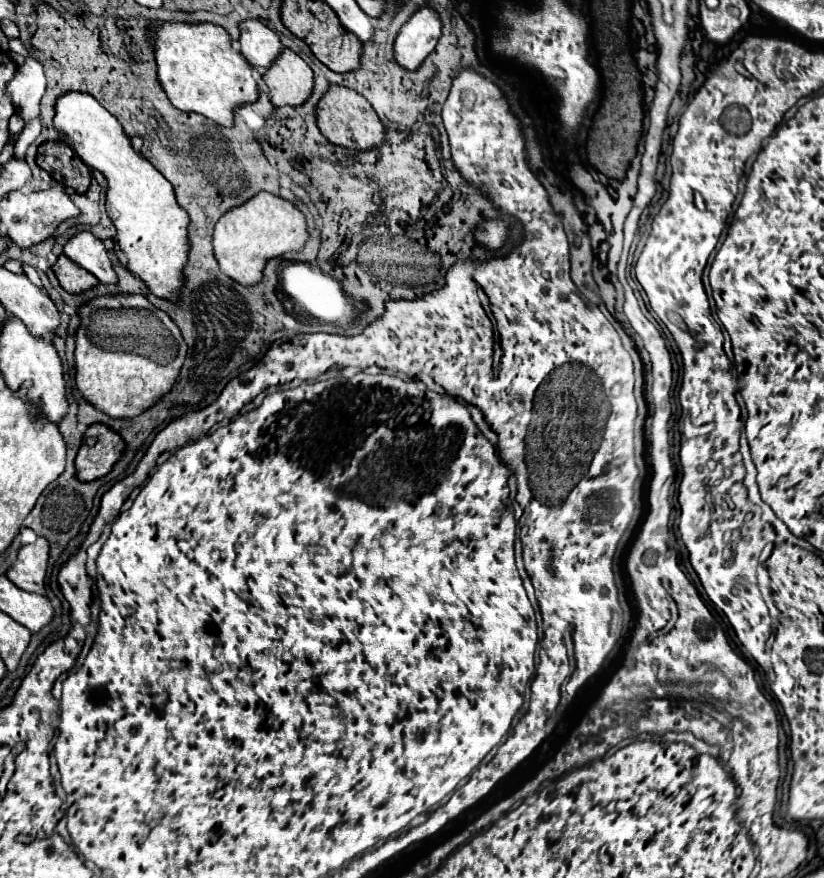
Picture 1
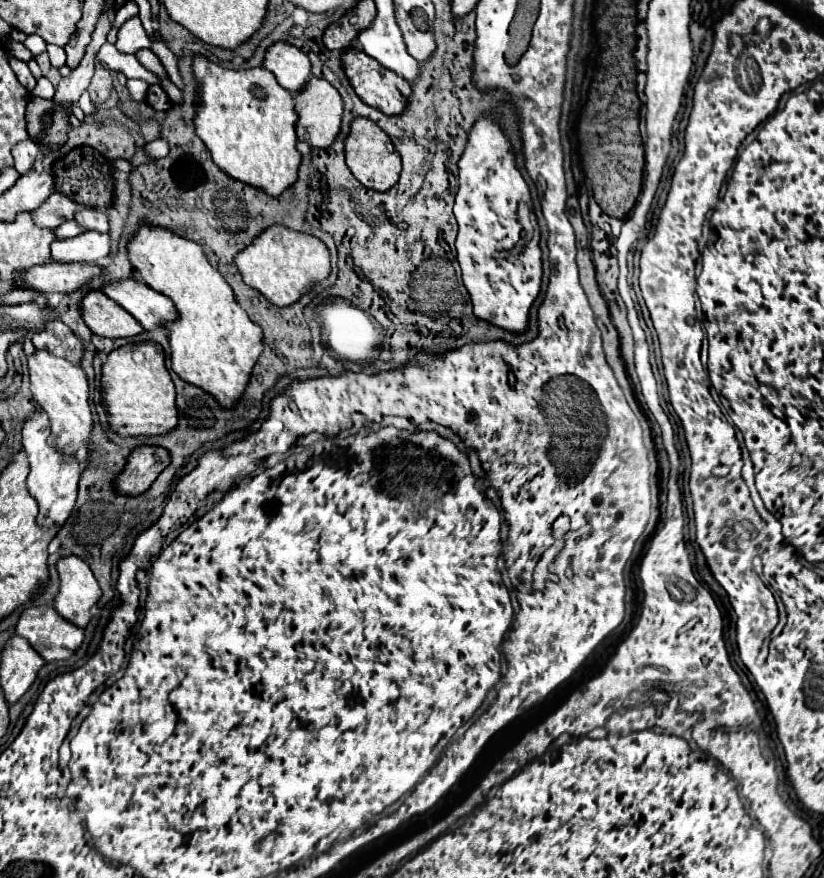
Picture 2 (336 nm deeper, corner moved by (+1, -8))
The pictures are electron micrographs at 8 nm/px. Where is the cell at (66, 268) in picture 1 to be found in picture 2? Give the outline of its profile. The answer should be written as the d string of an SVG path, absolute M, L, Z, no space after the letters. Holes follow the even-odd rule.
M89 291L81 299L81 317L91 333L101 337L131 337L143 331L121 305L115 305L115 301L101 291Z

